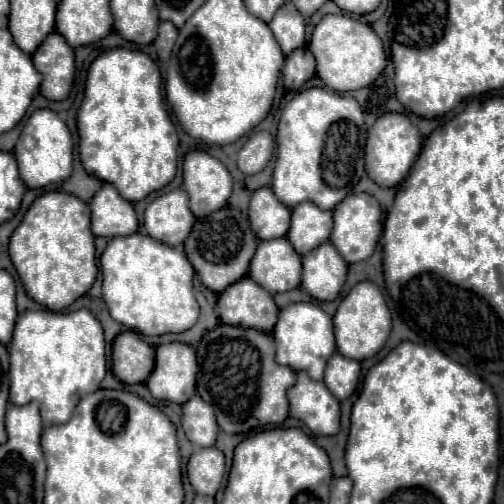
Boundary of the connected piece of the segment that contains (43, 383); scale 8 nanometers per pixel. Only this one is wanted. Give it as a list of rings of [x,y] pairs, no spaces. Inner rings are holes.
[[[48,309],[20,313],[8,353],[10,403],[26,405],[38,401],[44,425],[66,423],[78,401],[90,391],[100,389],[100,381],[106,373],[104,331],[88,309],[72,313],[54,313]]]

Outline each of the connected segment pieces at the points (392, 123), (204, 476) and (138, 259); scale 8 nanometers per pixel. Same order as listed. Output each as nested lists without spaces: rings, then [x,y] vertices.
[[[384,113],[368,131],[366,139],[366,173],[380,187],[396,187],[410,171],[414,159],[418,157],[422,139],[416,125],[402,113]]]
[[[208,447],[208,449],[198,449],[190,455],[188,465],[186,465],[186,473],[188,473],[188,481],[194,487],[194,491],[198,495],[216,495],[222,477],[224,477],[224,453],[216,447]]]
[[[132,233],[126,237],[114,237],[108,241],[102,257],[100,257],[100,269],[102,269],[102,297],[106,301],[106,307],[118,323],[124,327],[138,331],[142,335],[164,335],[164,333],[180,333],[190,329],[198,319],[198,303],[192,293],[192,279],[194,279],[194,267],[186,259],[186,253],[180,249],[174,249],[166,243],[158,243],[156,239],[150,239],[142,233]]]

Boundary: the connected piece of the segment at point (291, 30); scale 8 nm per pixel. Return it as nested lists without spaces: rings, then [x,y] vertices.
[[[284,3],[268,23],[284,55],[304,45],[304,17],[292,3]]]

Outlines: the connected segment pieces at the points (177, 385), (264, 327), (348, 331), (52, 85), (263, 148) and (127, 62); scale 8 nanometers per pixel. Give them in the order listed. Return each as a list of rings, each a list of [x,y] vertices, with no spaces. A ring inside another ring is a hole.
[[[168,343],[156,347],[156,367],[148,379],[148,389],[156,399],[186,403],[196,393],[198,361],[186,343]]]
[[[242,277],[218,295],[218,315],[222,323],[270,333],[278,319],[278,307],[264,287]]]
[[[362,281],[362,283],[354,285],[350,289],[350,293],[338,305],[336,315],[334,315],[336,347],[348,359],[362,361],[362,359],[374,357],[382,349],[382,345],[386,343],[390,329],[392,329],[392,319],[390,319],[390,311],[384,301],[384,295],[370,281]]]
[[[50,33],[32,55],[34,67],[42,75],[40,93],[50,101],[62,101],[70,93],[74,81],[74,49],[58,35]]]
[[[268,131],[254,133],[238,151],[238,169],[246,175],[260,173],[272,159],[272,151],[274,151],[272,135]]]
[[[124,47],[98,55],[88,69],[76,123],[86,173],[112,183],[126,201],[140,201],[174,179],[178,133],[164,107],[162,77],[150,55]]]

